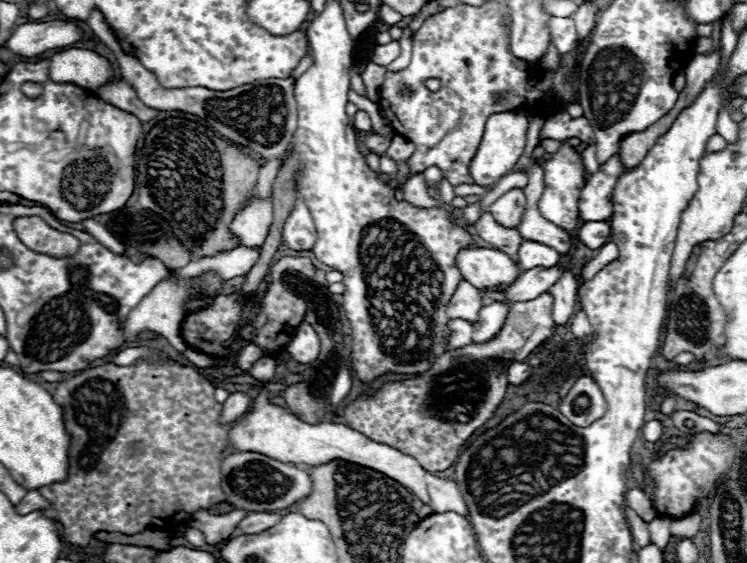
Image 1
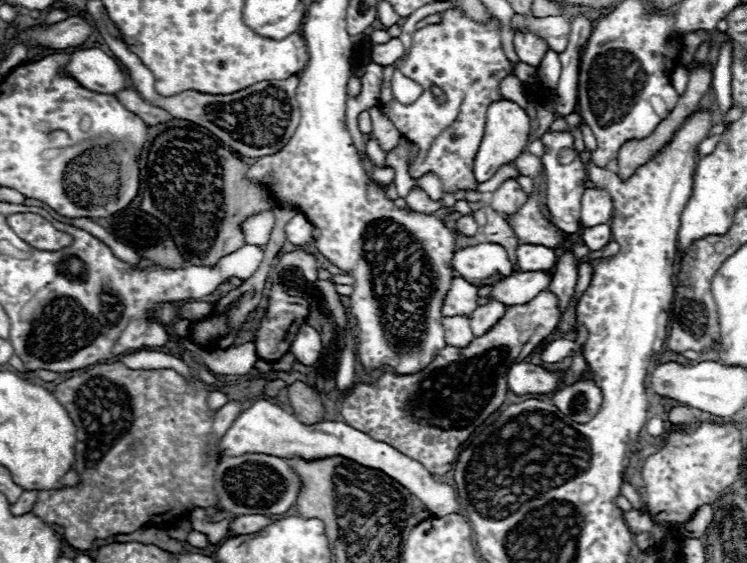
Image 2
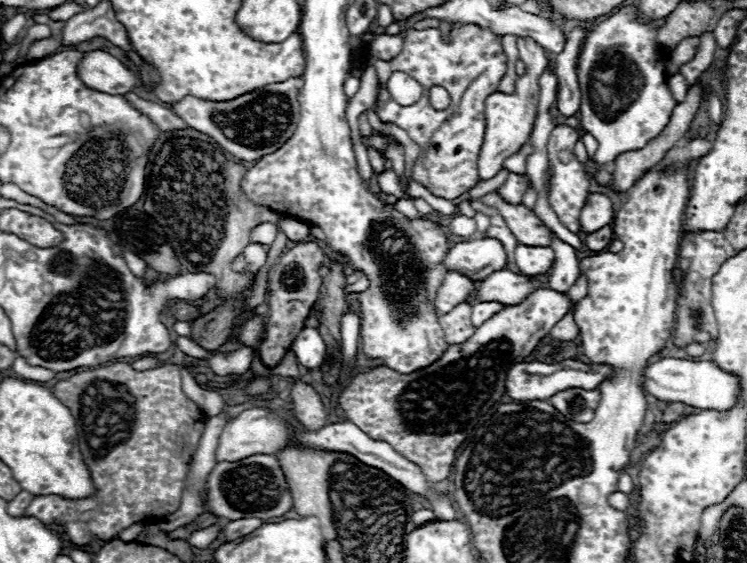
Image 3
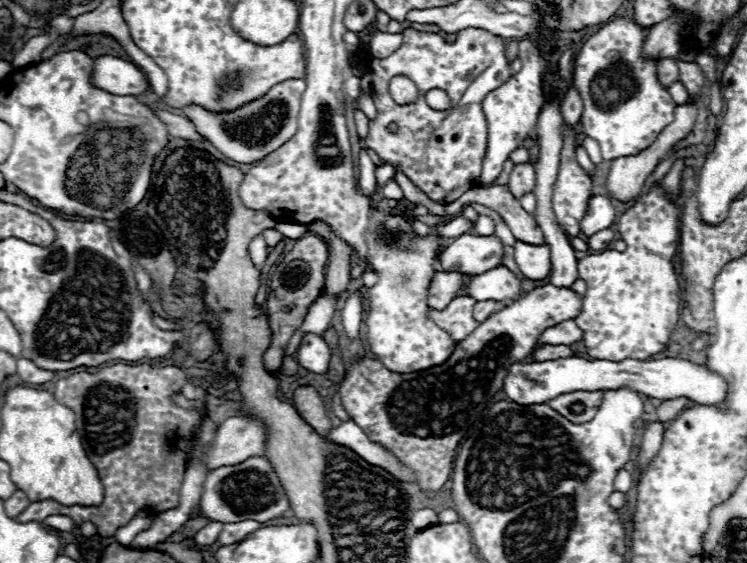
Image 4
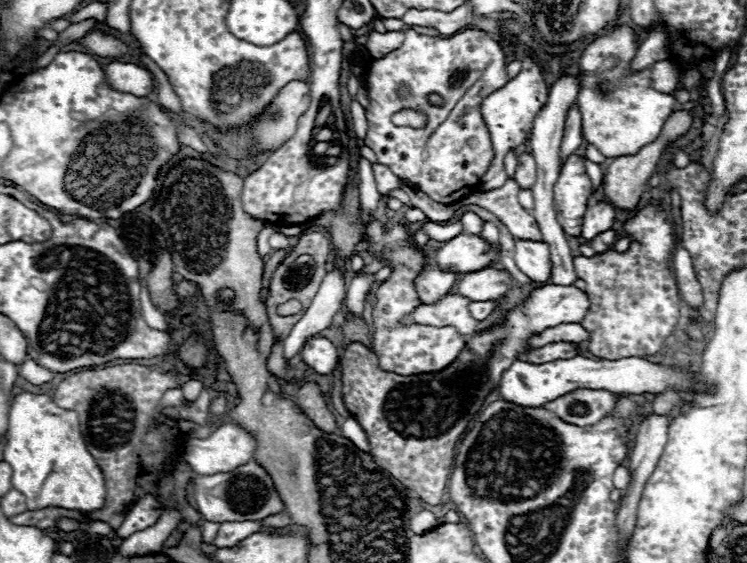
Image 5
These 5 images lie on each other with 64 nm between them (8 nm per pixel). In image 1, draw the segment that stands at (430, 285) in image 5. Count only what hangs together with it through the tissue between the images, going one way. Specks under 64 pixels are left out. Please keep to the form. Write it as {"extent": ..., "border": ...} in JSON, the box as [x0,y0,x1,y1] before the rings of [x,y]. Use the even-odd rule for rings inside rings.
{"extent":[446,280,484,324],"border":[[[462,280],[460,286],[456,288],[452,300],[448,302],[446,314],[450,318],[462,318],[462,320],[470,320],[470,324],[476,324],[482,306],[484,306],[482,304],[482,290],[474,288],[470,282]]]}

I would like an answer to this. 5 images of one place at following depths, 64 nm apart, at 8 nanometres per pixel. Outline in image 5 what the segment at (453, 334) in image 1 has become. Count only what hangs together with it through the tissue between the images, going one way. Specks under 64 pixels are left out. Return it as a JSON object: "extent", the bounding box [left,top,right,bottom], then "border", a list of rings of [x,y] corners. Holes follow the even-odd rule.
{"extent":[406,294,480,336],"border":[[[448,294],[448,296],[446,296],[444,300],[440,300],[438,304],[430,304],[430,306],[428,306],[428,304],[422,304],[422,306],[418,306],[418,310],[416,310],[410,318],[406,318],[406,320],[408,320],[408,322],[420,322],[420,324],[434,324],[434,326],[454,326],[460,336],[470,336],[470,334],[474,334],[474,332],[478,330],[478,326],[480,326],[480,322],[470,316],[470,310],[468,310],[470,302],[472,302],[472,300],[466,300],[464,296]]]}

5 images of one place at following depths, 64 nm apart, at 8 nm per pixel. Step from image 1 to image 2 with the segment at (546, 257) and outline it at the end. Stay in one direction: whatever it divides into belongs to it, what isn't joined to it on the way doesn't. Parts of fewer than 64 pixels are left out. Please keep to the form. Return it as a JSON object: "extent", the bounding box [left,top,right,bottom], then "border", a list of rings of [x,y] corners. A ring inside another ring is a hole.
{"extent":[516,244,558,272],"border":[[[520,244],[516,250],[516,256],[518,256],[518,268],[522,272],[550,270],[558,262],[556,250],[540,244]]]}

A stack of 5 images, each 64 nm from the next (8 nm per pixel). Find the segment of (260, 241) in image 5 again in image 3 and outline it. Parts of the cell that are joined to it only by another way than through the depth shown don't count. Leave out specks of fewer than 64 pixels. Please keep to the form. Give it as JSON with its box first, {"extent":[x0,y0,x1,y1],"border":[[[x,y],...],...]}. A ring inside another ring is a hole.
{"extent":[230,244,266,272],"border":[[[248,244],[230,264],[234,272],[258,272],[266,262],[266,248],[262,244]]]}

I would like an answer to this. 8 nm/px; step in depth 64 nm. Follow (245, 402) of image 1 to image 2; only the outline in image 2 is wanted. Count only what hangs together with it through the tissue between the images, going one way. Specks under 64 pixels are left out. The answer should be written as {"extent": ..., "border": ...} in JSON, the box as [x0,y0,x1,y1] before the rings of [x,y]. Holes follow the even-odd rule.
{"extent":[212,400,242,436],"border":[[[238,400],[226,402],[226,404],[218,410],[218,414],[216,414],[216,418],[214,418],[212,434],[214,434],[214,436],[222,436],[222,434],[226,432],[226,428],[230,428],[230,424],[240,416],[240,412],[242,412],[242,402],[238,402]]]}

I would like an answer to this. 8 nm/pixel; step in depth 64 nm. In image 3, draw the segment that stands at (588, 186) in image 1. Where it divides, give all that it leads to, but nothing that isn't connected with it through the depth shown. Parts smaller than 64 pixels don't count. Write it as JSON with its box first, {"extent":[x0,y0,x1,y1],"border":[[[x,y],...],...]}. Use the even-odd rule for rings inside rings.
{"extent":[580,192,614,232],"border":[[[590,192],[586,196],[586,204],[584,204],[582,216],[580,216],[582,230],[584,232],[596,232],[598,228],[612,224],[612,218],[614,218],[612,200],[606,194]]]}

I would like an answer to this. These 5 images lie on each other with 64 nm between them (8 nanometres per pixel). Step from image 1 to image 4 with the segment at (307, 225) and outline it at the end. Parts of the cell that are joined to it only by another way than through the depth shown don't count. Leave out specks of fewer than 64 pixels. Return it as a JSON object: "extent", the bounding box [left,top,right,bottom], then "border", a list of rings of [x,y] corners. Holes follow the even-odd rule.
{"extent":[276,222,308,240],"border":[[[278,222],[276,224],[276,230],[286,236],[286,238],[292,238],[292,240],[300,240],[302,236],[306,236],[308,228],[306,224],[298,224],[298,222]]]}

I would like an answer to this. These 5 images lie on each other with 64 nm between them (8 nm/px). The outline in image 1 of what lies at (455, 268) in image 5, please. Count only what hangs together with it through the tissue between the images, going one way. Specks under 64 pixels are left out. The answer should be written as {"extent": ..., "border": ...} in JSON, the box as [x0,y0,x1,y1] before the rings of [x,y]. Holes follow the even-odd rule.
{"extent":[456,248,522,290],"border":[[[466,248],[458,252],[456,264],[464,280],[480,290],[514,284],[514,280],[522,274],[520,266],[510,256],[496,248]]]}

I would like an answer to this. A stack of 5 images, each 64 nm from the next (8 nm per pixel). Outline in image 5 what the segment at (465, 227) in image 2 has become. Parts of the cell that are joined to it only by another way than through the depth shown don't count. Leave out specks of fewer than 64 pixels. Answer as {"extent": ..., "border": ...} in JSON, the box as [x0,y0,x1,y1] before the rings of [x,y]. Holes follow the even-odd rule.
{"extent":[422,220,464,242],"border":[[[458,220],[458,222],[452,222],[452,224],[426,222],[426,224],[422,224],[422,226],[424,226],[426,234],[428,234],[432,240],[438,240],[438,242],[446,242],[446,240],[450,240],[450,238],[454,238],[454,236],[458,236],[458,234],[464,232],[464,226],[462,226],[460,220]]]}

